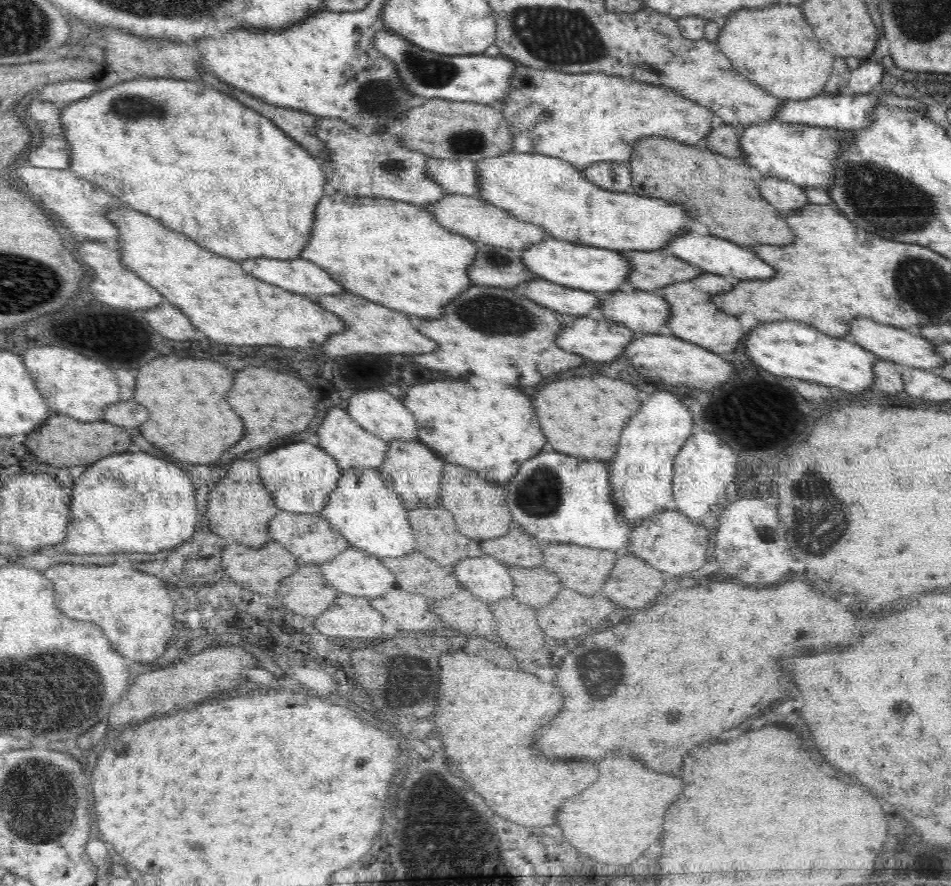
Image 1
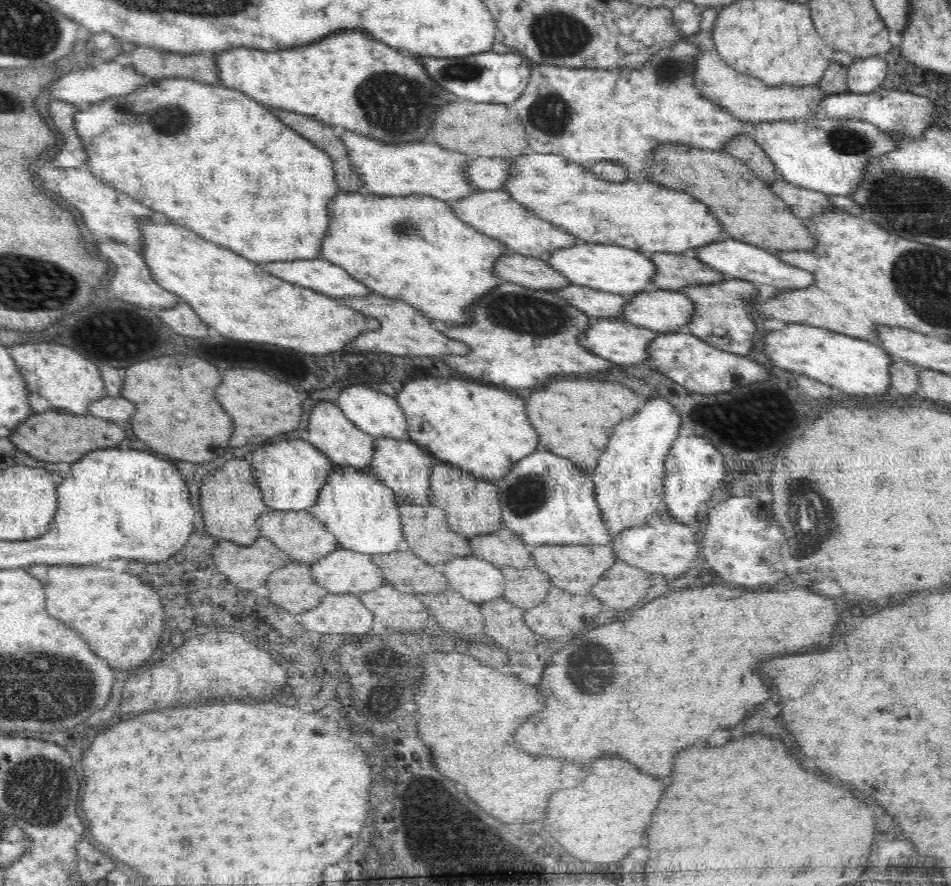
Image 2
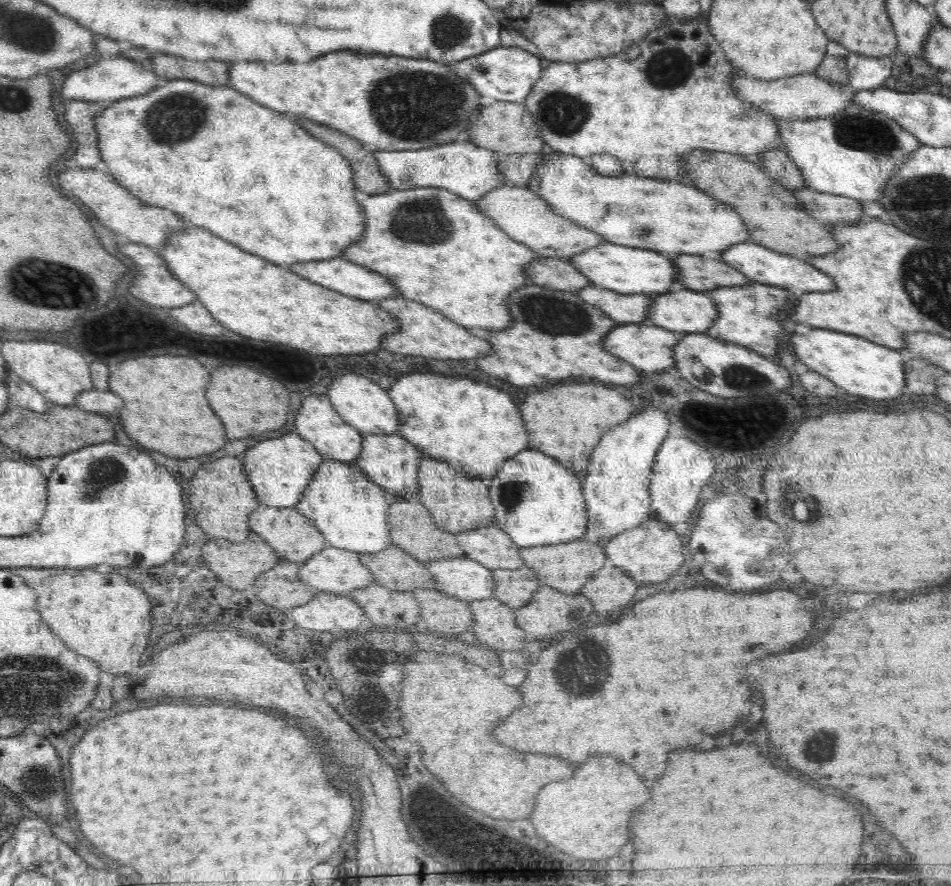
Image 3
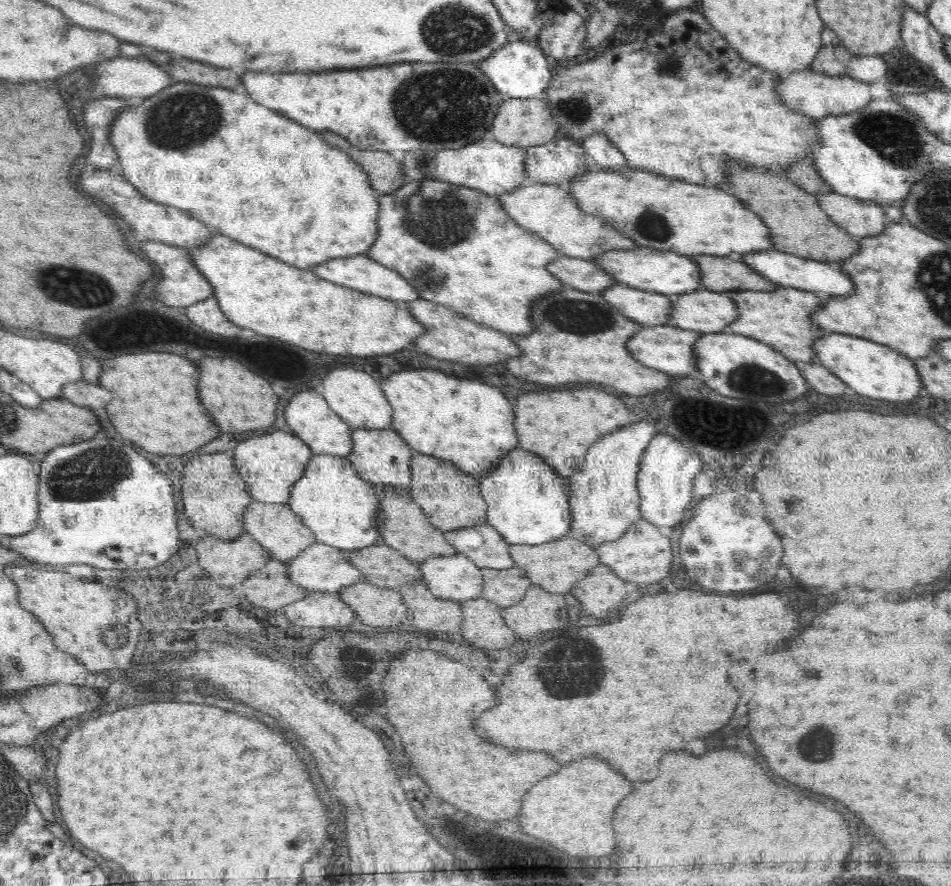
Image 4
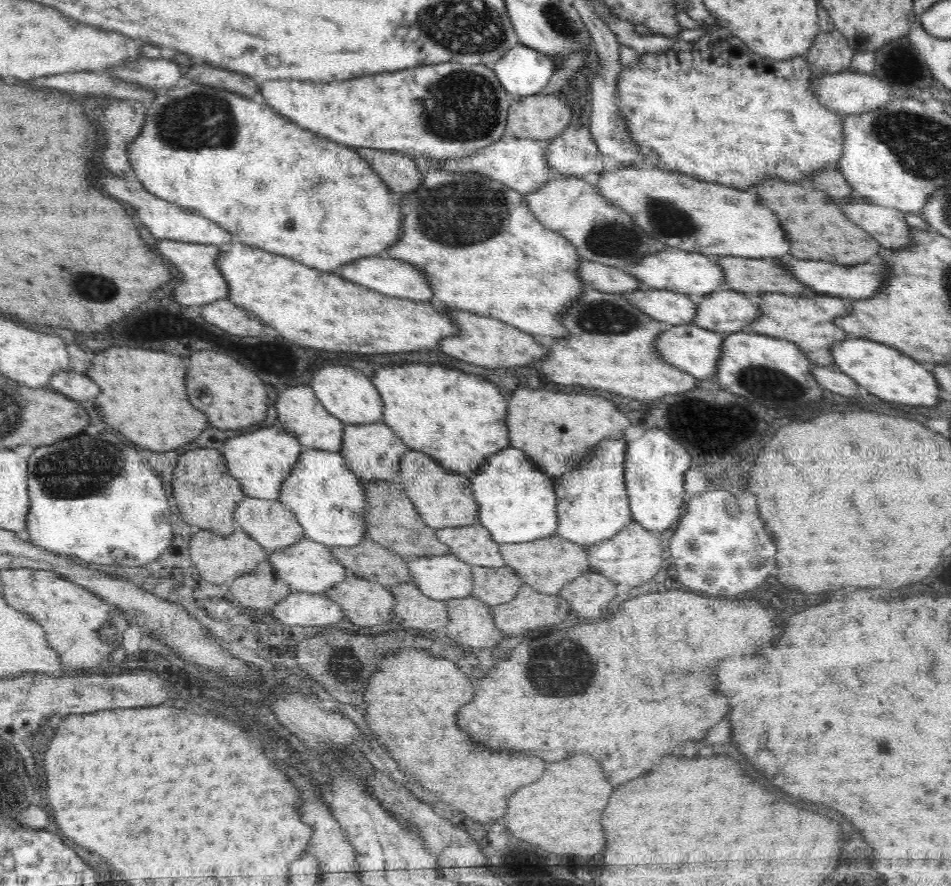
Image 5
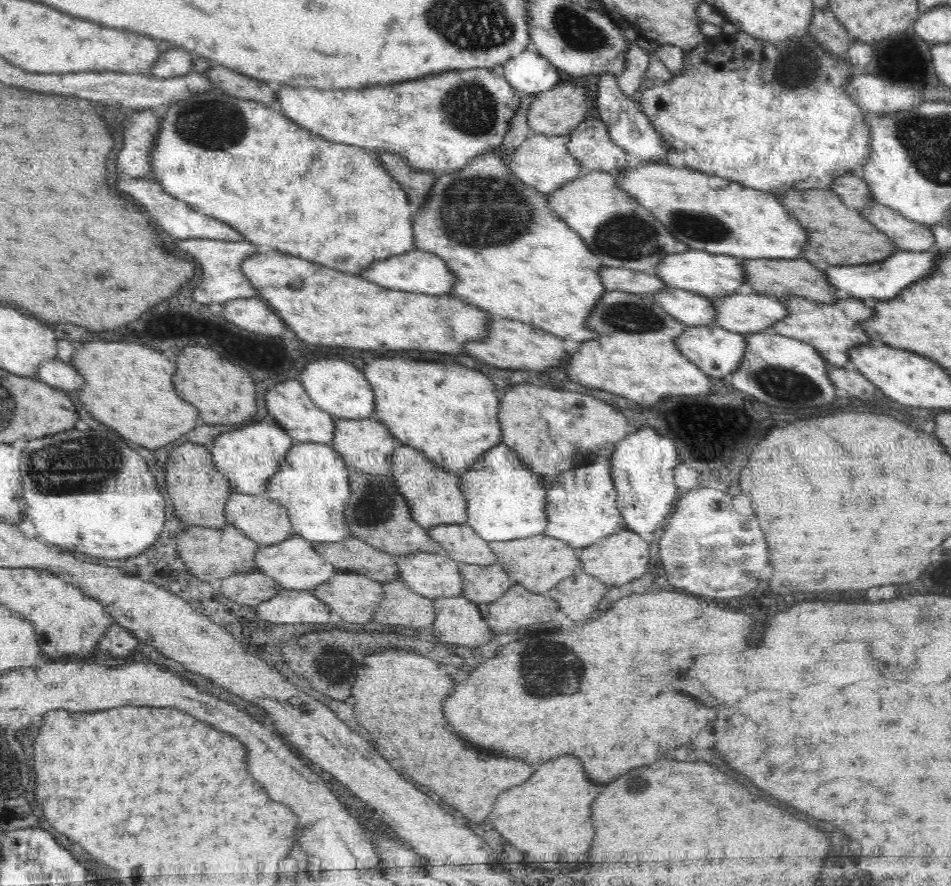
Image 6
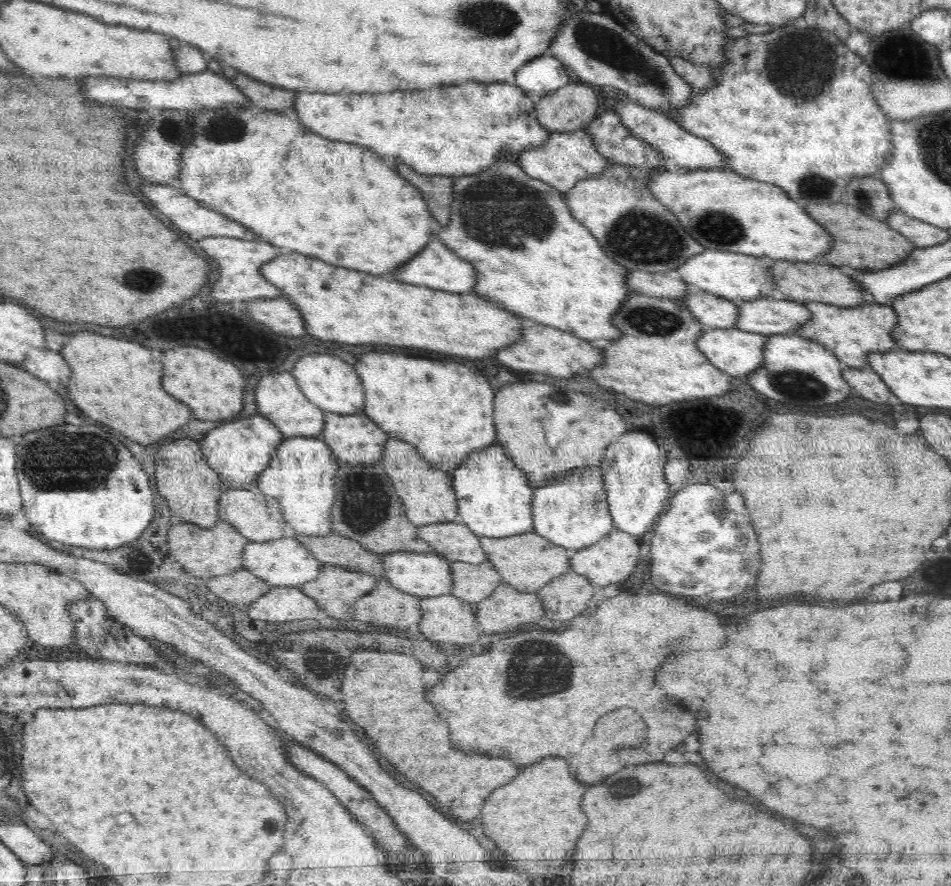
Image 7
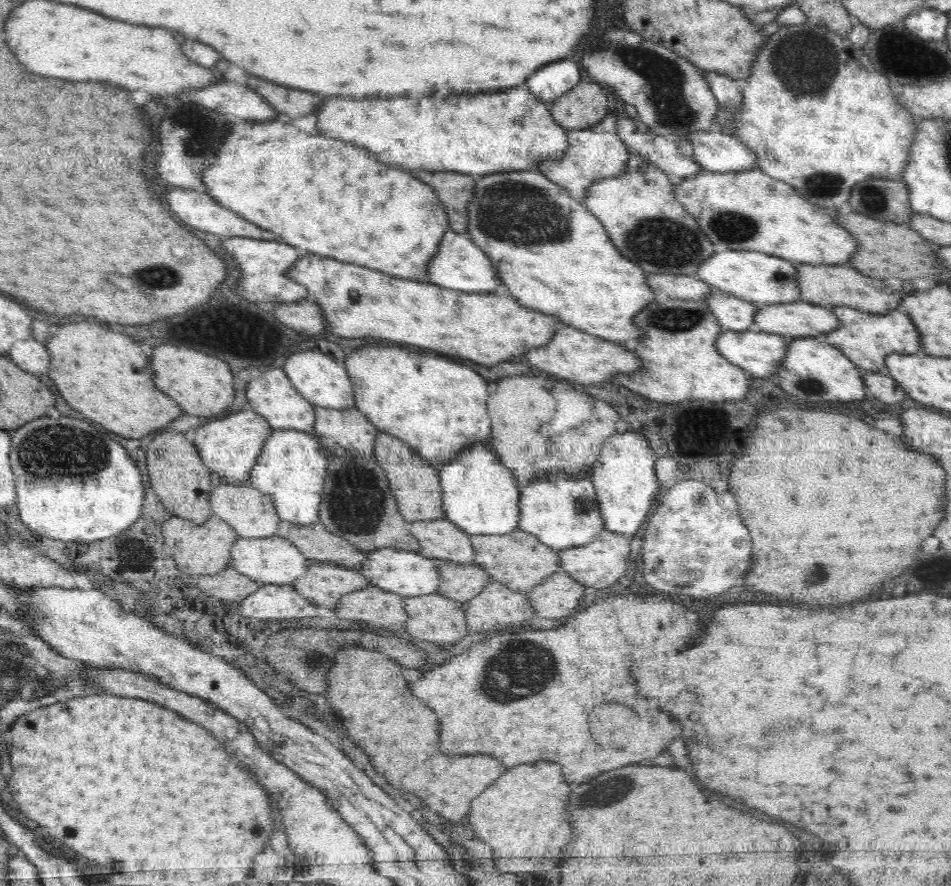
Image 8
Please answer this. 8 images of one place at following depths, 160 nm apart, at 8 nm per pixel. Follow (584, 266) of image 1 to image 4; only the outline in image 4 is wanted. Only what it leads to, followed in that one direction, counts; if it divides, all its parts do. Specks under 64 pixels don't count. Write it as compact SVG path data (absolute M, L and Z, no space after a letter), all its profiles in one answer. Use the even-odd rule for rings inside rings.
M652 248L638 250L615 250L603 252L590 259L606 274L613 276L615 282L643 291L657 292L675 297L696 291L700 288L701 274L692 257L676 254L676 252L658 252Z

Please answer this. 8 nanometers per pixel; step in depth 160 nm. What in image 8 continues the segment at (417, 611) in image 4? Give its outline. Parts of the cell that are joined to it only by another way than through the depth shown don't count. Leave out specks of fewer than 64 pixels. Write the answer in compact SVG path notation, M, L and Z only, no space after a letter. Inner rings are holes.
M370 585L359 591L340 598L340 608L336 610L338 618L361 620L377 627L398 626L408 620L404 610L405 596L388 592ZM394 614L394 620L390 620Z

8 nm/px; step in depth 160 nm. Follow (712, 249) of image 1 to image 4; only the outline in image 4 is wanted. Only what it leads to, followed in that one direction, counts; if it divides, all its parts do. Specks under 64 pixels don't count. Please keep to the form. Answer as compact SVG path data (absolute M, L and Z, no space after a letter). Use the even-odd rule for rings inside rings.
M752 252L752 254L742 256L740 259L744 260L754 272L782 287L794 288L800 291L812 291L824 297L826 297L826 294L848 296L854 290L852 280L842 270L830 268L830 266L826 266L822 262L816 262L816 260L804 260L804 258L798 258L798 256L784 254L784 252Z

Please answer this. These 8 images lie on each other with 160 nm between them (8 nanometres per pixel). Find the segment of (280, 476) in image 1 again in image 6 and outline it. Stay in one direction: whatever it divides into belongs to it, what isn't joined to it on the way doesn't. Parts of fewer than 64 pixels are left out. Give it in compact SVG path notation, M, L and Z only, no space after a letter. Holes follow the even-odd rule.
M275 421L252 423L245 427L234 429L216 437L216 442L209 442L214 465L230 483L234 493L261 495L265 493L268 480L280 470L280 464L286 460L288 450L294 441Z

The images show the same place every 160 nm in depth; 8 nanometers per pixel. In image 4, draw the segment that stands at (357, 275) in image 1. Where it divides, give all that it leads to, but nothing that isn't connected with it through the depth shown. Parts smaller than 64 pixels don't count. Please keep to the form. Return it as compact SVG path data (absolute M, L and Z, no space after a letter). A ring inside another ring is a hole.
M438 179L405 182L398 190L380 196L377 225L378 234L376 235L376 240L367 248L365 255L383 264L386 268L392 268L396 272L399 272L420 293L422 299L451 308L456 313L473 320L476 324L488 326L512 336L528 334L533 329L532 321L526 318L528 316L528 310L531 310L531 302L548 296L548 293L566 288L563 282L560 282L555 276L552 276L552 273L548 272L547 269L547 266L554 259L559 258L560 255L557 253L557 250L552 248L551 244L542 240L537 234L516 224L511 219L511 216L508 216L508 213L503 209L503 204L500 204L498 195L488 196L479 190L472 190L465 186L450 184Z

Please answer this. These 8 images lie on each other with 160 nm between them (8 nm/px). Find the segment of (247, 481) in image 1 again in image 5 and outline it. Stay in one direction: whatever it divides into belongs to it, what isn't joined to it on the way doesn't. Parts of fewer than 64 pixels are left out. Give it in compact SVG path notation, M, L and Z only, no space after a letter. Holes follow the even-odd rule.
M200 448L178 456L177 460L172 474L172 488L183 521L220 536L230 536L237 528L234 520L236 504L245 494L240 481L230 474L223 453L212 448Z

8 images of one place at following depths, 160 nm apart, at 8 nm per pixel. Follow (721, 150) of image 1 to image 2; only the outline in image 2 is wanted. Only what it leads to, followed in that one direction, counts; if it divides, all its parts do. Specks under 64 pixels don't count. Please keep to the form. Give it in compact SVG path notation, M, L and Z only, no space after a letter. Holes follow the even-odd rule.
M736 135L724 146L724 152L736 156L738 160L748 165L756 176L760 176L766 184L782 180L774 163L766 153L753 141L751 135Z

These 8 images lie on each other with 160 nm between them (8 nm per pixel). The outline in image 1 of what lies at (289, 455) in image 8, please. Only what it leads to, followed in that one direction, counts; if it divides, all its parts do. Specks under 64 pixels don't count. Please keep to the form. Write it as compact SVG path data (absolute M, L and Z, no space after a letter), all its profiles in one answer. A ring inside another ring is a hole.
M370 469L342 470L338 484L324 506L320 510L322 518L326 519L344 538L348 538L350 546L362 548L374 556L404 556L414 550L414 532L408 519L405 502L398 493L384 483L380 471Z

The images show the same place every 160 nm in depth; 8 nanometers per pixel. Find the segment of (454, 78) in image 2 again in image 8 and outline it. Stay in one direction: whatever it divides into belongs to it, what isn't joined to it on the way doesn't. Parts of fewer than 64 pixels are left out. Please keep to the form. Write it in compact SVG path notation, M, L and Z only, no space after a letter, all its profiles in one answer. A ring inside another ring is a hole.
M560 60L556 64L546 64L532 72L526 80L526 89L542 102L559 99L581 81L580 66L572 60Z

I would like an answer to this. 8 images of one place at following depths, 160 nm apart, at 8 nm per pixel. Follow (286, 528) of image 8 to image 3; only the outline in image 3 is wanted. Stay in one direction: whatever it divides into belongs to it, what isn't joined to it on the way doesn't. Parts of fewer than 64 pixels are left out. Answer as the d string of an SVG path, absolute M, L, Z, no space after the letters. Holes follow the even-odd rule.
M394 544L380 552L360 554L360 561L372 572L375 582L388 590L404 592L420 586L436 590L436 581L427 564L420 564Z

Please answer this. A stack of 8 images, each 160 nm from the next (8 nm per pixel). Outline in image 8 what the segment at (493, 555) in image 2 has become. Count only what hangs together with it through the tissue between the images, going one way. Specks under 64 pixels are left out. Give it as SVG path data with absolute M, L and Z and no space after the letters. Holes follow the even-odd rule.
M448 519L420 520L409 523L410 534L420 543L422 556L438 561L474 564L470 535Z

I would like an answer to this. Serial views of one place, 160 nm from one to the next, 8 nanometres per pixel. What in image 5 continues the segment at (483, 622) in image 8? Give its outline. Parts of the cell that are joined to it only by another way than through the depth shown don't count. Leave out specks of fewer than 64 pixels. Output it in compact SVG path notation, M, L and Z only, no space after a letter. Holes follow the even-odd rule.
M523 584L516 598L492 608L494 623L505 636L523 636L527 631L562 622L570 606L560 596L547 595Z

